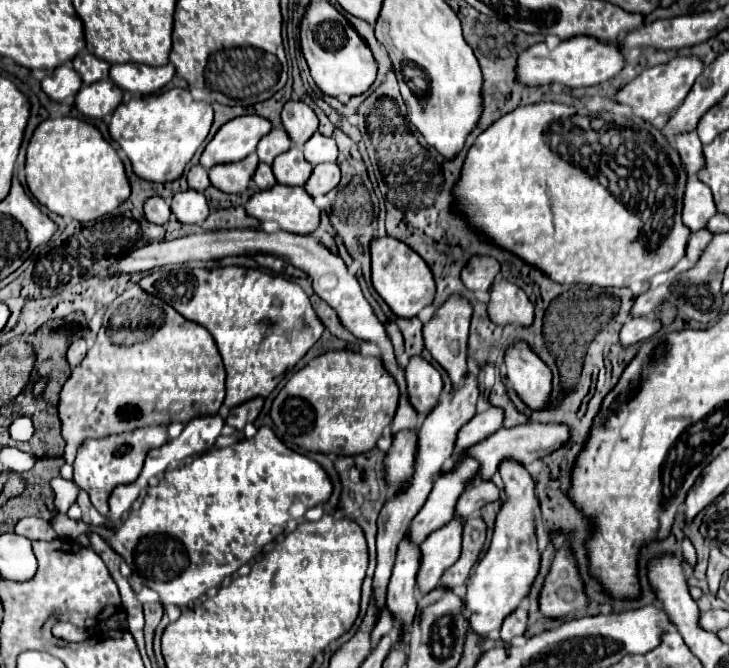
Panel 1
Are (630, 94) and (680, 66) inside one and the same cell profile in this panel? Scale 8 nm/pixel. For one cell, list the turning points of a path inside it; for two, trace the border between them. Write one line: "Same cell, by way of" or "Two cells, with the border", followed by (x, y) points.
Same cell, by way of (664, 86)

